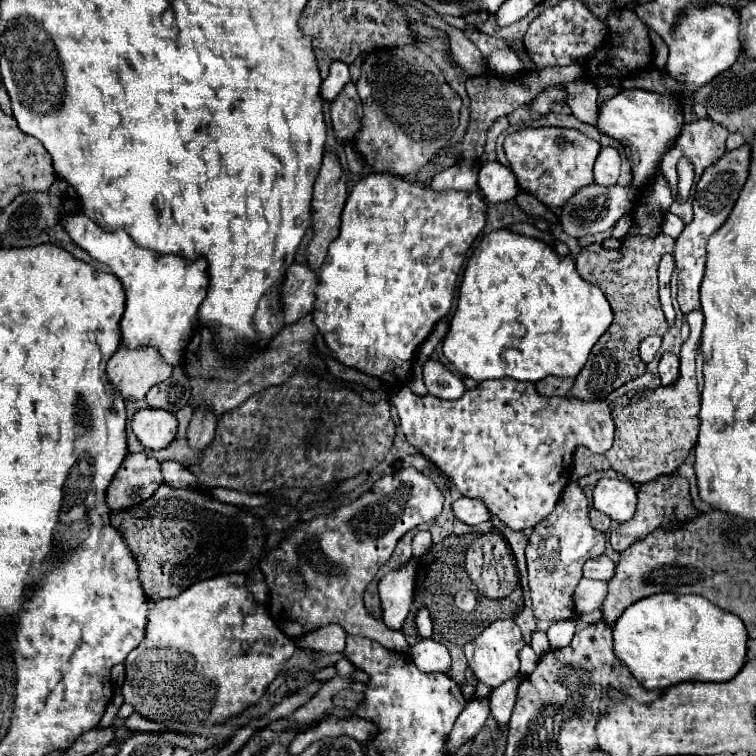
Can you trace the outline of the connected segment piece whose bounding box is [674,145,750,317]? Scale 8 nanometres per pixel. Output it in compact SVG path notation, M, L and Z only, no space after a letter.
M750 145L738 147L734 151L724 153L718 161L714 161L708 171L702 173L696 191L692 195L692 209L694 209L694 219L684 227L684 231L676 239L674 247L674 261L676 261L676 271L678 271L678 303L680 311L684 317L696 309L700 309L700 295L698 287L702 283L704 275L704 257L706 257L706 239L728 219L744 183L748 177L748 167L750 167Z

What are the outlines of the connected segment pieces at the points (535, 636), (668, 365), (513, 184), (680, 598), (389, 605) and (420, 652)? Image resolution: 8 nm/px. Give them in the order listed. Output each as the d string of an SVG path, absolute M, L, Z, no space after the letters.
M534 629L534 631L532 631L530 647L536 651L536 655L544 655L544 653L548 653L548 651L550 651L550 641L548 641L546 631L542 631L542 629Z
M664 353L662 359L660 359L660 365L658 365L658 375L660 375L664 387L672 385L678 379L678 375L680 375L678 357L672 355L672 353Z
M486 161L478 173L478 187L486 201L506 203L520 193L514 173L498 161Z
M656 593L630 605L614 625L614 651L624 659L644 689L666 689L684 681L728 681L746 663L748 633L744 623L700 595Z
M410 559L404 567L390 571L380 579L382 621L388 629L400 631L412 605L415 591L416 561Z
M422 639L416 645L408 649L408 655L420 667L422 671L442 671L446 673L450 669L450 653L448 649L434 641L434 639Z

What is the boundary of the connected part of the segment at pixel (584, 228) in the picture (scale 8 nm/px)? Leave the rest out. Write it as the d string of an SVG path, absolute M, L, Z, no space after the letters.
M590 183L586 187L580 187L560 209L558 213L558 223L562 227L562 231L570 237L584 237L584 235L594 235L594 233L602 233L608 231L610 227L616 225L616 221L620 217L624 217L630 209L634 197L634 189L632 185L622 187L622 185L598 185L598 183Z

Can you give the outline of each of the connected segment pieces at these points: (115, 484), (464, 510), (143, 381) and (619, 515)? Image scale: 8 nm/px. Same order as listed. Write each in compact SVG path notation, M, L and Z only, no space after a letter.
M146 451L128 455L120 471L112 479L106 501L112 511L124 511L150 499L164 483L160 463Z
M460 497L458 501L452 503L456 519L460 519L466 525L480 525L490 519L488 507L480 499L470 499L470 497Z
M118 347L108 361L106 373L126 399L144 399L150 387L166 381L172 375L172 369L172 365L164 363L156 347Z
M604 477L594 485L592 495L592 505L616 523L632 519L636 511L636 487L630 481Z

